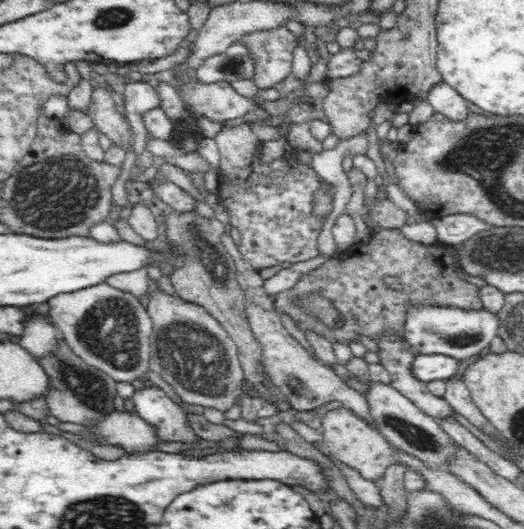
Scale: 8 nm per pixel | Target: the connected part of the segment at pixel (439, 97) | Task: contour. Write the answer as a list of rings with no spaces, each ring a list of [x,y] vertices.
[[[438,82],[427,92],[427,101],[434,107],[435,112],[443,114],[446,119],[462,121],[470,111],[469,104],[449,84]]]

